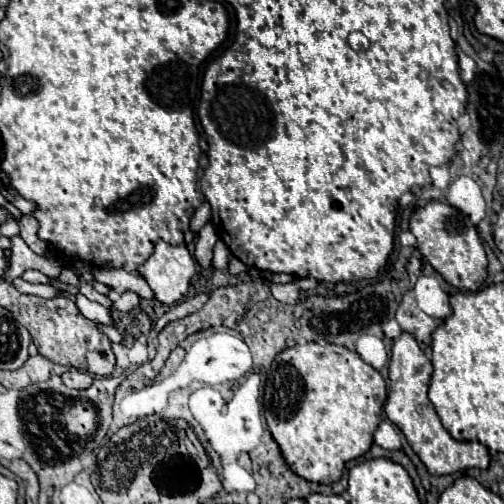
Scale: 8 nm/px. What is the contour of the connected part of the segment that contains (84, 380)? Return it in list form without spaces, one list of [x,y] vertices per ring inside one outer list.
[[[76,368],[68,370],[62,374],[62,382],[68,386],[68,388],[76,388],[76,390],[84,390],[84,388],[90,388],[92,384],[92,376],[88,372],[80,372]]]

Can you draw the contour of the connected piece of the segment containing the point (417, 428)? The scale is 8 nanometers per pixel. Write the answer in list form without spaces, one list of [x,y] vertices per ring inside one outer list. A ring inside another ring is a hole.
[[[402,332],[394,340],[388,376],[390,376],[390,392],[384,406],[386,416],[404,432],[408,444],[426,464],[430,474],[454,474],[468,468],[482,468],[482,470],[488,468],[490,456],[484,444],[454,440],[450,432],[442,426],[432,402],[428,400],[428,382],[432,376],[432,364],[412,334]]]

